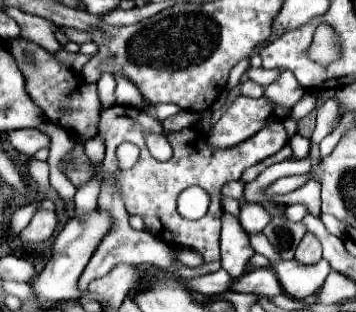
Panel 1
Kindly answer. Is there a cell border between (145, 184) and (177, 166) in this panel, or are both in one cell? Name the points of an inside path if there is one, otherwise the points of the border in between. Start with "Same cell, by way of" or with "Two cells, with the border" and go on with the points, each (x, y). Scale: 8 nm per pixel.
Same cell, by way of (162, 184)

